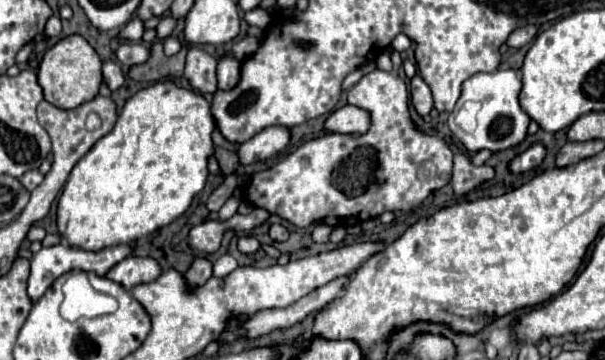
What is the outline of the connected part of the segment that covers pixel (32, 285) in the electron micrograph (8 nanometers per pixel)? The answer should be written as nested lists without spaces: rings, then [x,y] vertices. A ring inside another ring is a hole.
[[[57,244],[57,246],[51,246],[51,248],[41,248],[31,258],[31,274],[29,274],[29,280],[27,280],[27,294],[29,294],[31,302],[37,302],[45,294],[45,290],[53,284],[53,280],[57,280],[61,274],[71,272],[71,270],[95,272],[97,276],[105,276],[109,268],[113,268],[117,262],[121,262],[129,254],[131,254],[131,248],[127,244],[119,244],[119,246],[113,246],[113,248],[103,248],[99,252],[91,252],[91,250],[67,246],[67,244]]]

